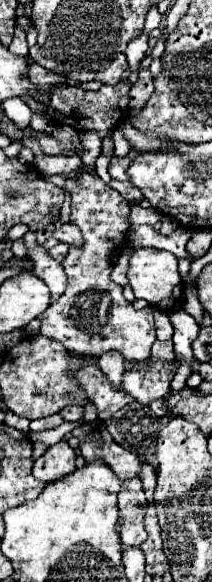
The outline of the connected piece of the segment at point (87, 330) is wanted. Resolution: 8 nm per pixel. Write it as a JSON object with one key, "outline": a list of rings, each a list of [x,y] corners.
{"outline":[[[84,173],[80,179],[68,179],[66,189],[68,189],[68,193],[72,197],[70,221],[82,231],[84,247],[80,247],[80,249],[70,247],[66,259],[62,261],[62,267],[64,267],[66,277],[68,277],[68,289],[56,303],[52,303],[44,311],[46,317],[38,317],[40,323],[42,323],[40,333],[60,341],[70,353],[76,353],[76,355],[102,355],[102,353],[108,353],[108,351],[118,351],[128,361],[148,359],[150,357],[150,345],[156,341],[156,327],[154,327],[152,309],[146,307],[142,311],[136,311],[124,299],[122,287],[112,283],[112,279],[110,279],[110,271],[114,267],[112,257],[122,251],[124,239],[128,235],[128,229],[130,229],[130,223],[128,223],[130,205],[124,201],[124,197],[118,191],[110,189],[98,175]]]}

